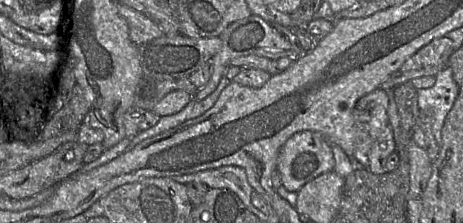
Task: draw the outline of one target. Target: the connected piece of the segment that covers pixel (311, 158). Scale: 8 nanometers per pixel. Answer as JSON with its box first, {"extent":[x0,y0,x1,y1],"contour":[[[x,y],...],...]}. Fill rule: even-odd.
{"extent":[277,130,333,192],"contour":[[[309,130],[293,134],[282,146],[277,159],[282,185],[291,192],[333,170],[331,144],[321,133]]]}

